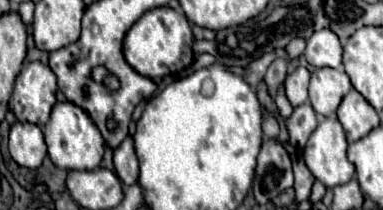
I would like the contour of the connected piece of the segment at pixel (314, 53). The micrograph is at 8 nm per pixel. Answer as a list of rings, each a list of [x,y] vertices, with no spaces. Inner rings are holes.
[[[321,29],[307,41],[305,59],[313,67],[333,67],[341,69],[341,43],[331,29]]]

